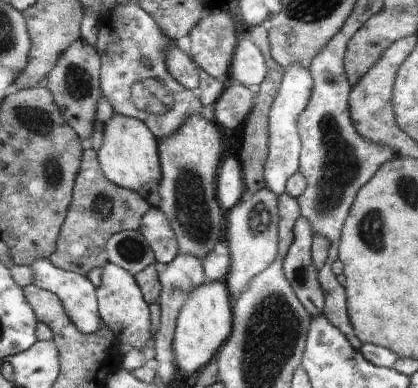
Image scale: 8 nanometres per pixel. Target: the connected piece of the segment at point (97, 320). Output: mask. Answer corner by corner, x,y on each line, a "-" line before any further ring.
37,258
29,266
34,272
34,278
36,278
34,285
46,288
46,290
59,295
68,318
72,319
72,322
79,327
82,334
94,334
96,330
100,330
100,326
105,325
99,314
98,288
86,276
60,270
60,267
57,267
50,259

